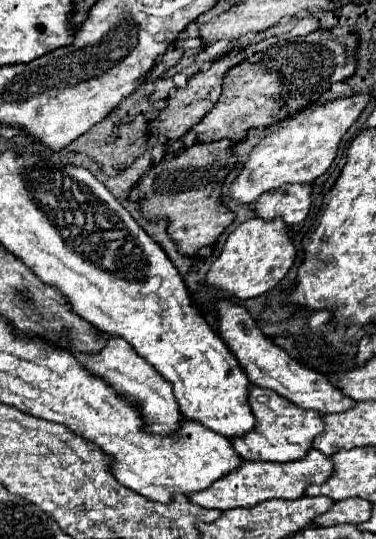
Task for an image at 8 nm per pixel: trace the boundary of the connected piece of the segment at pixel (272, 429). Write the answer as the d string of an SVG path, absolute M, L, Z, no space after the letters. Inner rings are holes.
M252 386L248 402L252 406L252 412L254 412L258 424L244 438L232 440L234 450L238 454L242 454L244 460L266 460L266 462L302 460L302 456L306 456L308 450L312 448L314 436L324 430L324 422L322 422L322 416L318 412L302 410L302 408L298 408L296 404L292 404L290 400L282 398L280 394L276 394L272 390ZM262 396L266 396L268 400L262 402Z

